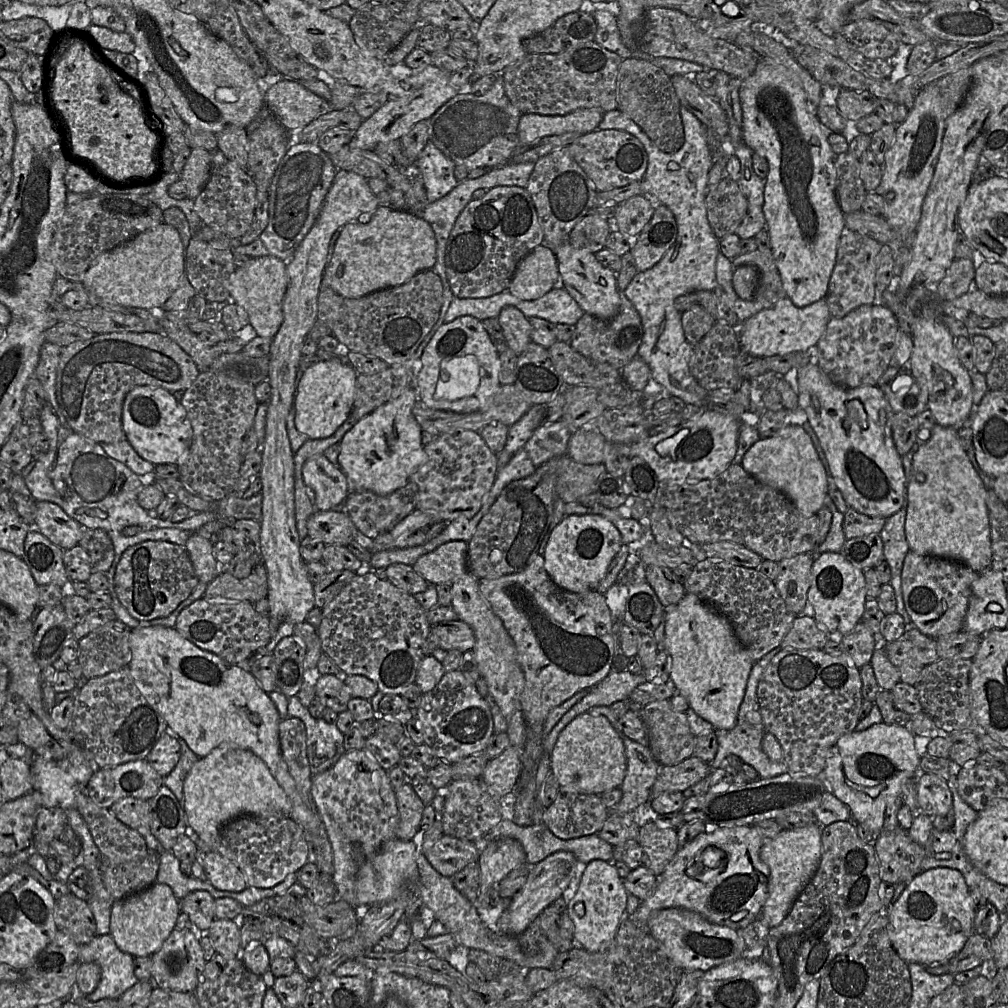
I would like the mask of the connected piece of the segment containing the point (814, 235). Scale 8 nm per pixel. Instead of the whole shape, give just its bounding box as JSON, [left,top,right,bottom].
[740,62,846,307]

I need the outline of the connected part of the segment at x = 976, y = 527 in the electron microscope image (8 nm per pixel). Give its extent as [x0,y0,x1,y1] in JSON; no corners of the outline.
[905,424,993,573]

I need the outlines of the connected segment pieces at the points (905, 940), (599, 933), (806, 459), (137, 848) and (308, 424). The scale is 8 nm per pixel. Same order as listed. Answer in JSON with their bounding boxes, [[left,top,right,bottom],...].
[[887,867,976,966],[568,860,628,952],[744,423,828,517],[76,792,148,863],[294,359,357,439]]

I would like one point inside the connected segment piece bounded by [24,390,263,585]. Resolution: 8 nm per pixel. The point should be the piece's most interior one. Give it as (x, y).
(97, 485)

